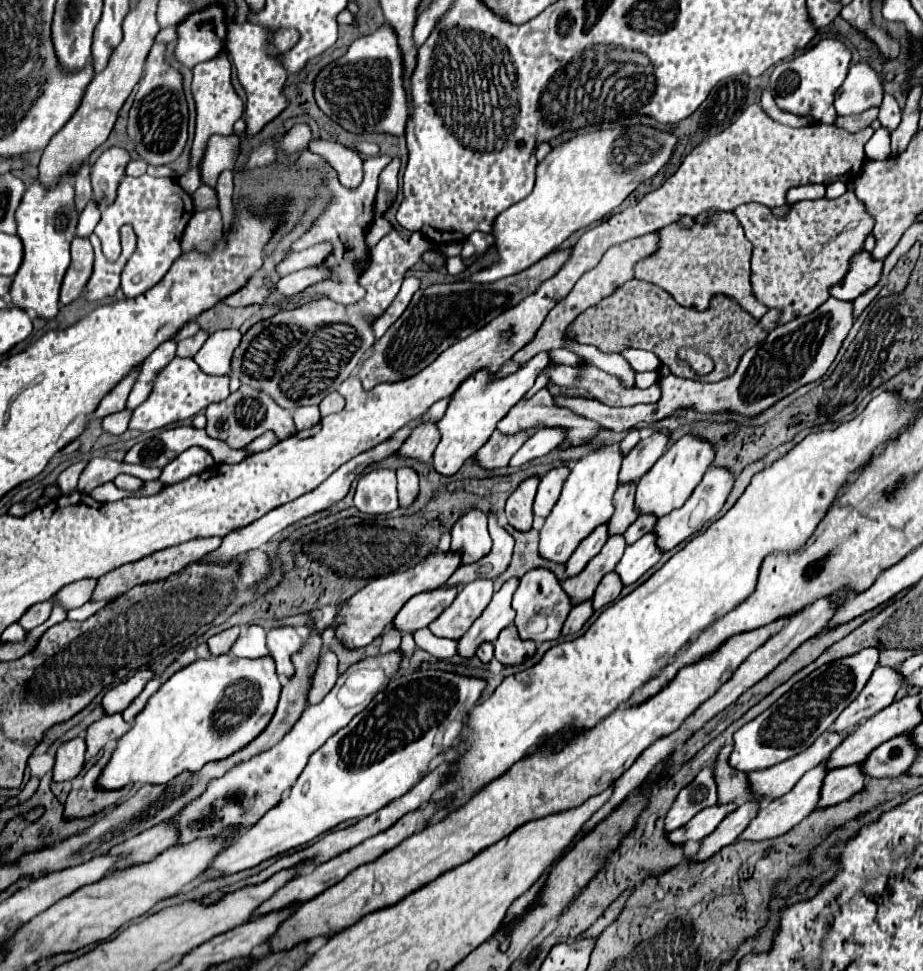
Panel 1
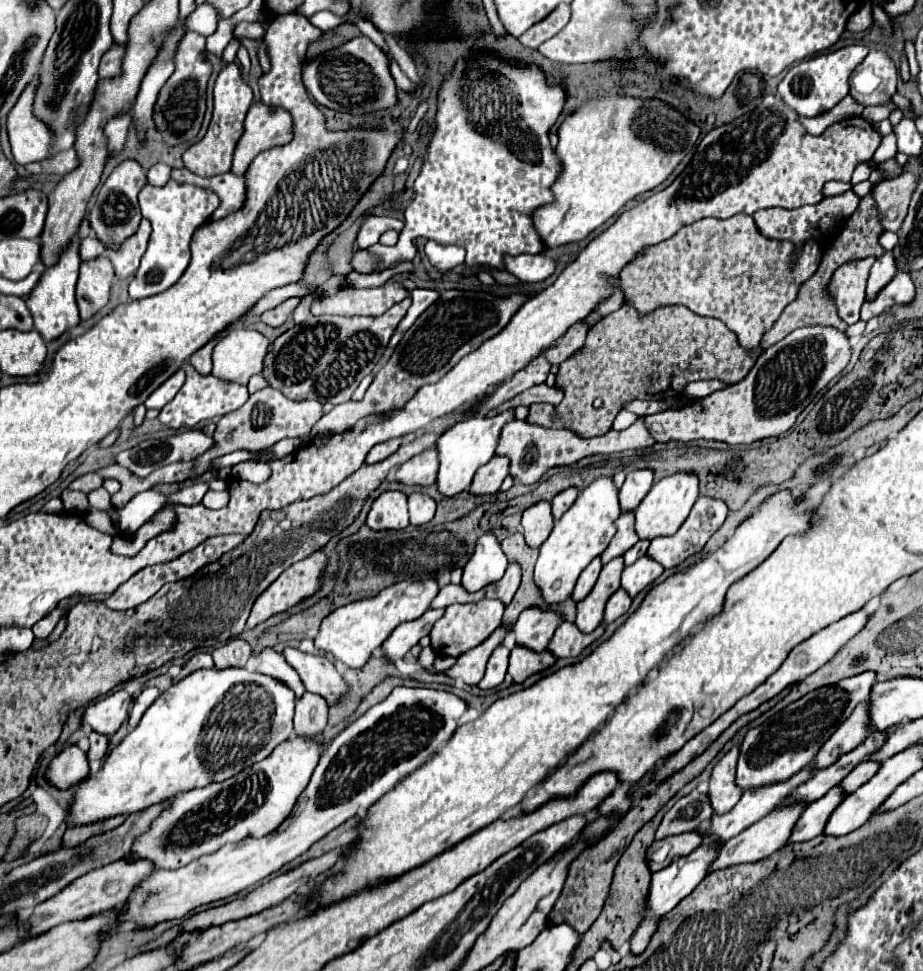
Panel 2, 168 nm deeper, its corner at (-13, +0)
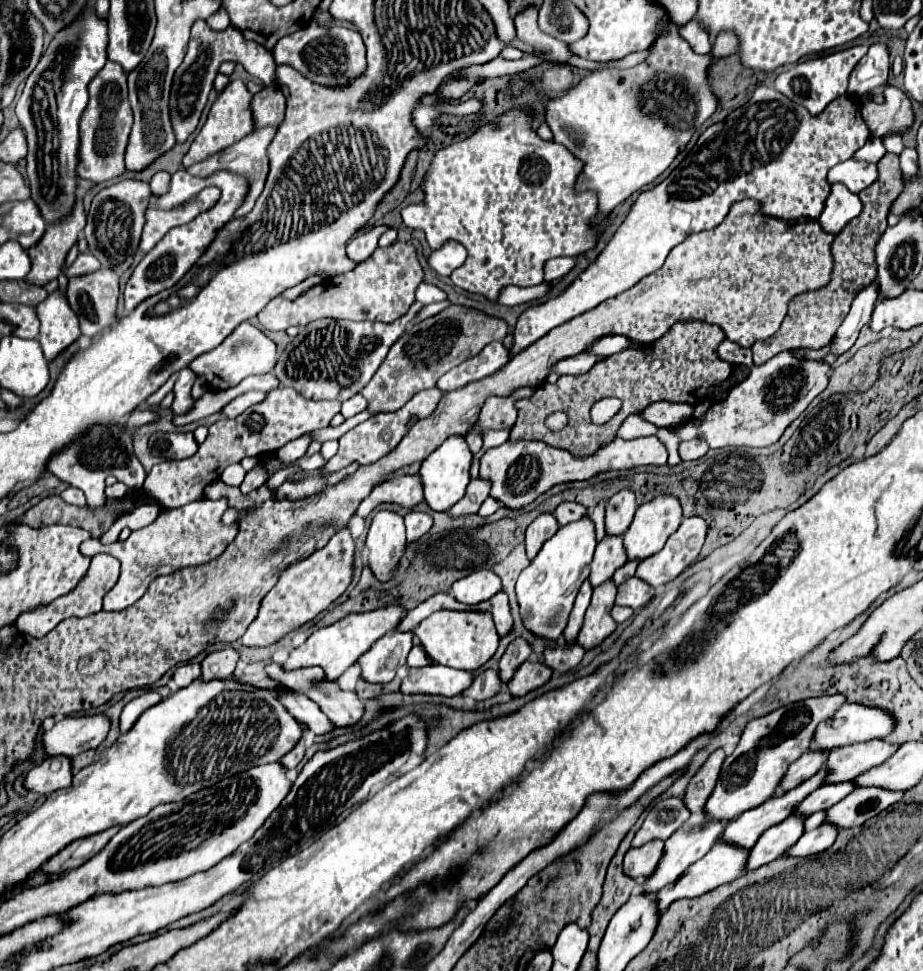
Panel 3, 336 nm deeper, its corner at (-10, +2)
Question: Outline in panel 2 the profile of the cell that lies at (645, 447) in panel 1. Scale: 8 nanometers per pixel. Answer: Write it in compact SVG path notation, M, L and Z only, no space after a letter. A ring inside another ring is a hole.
M641 469L627 473L627 479L623 487L619 489L619 505L623 513L631 513L637 509L637 505L643 501L643 497L649 493L653 485L653 471Z

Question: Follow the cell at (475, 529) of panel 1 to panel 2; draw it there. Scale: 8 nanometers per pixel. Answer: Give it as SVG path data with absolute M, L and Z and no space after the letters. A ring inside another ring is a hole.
M485 535L477 543L473 557L463 569L461 585L467 593L475 593L499 581L505 575L505 569L507 569L507 557L501 551L499 541L493 535Z

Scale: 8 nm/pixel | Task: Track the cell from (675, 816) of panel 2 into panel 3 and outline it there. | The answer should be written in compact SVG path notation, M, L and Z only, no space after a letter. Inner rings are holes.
M674 797L674 799L656 801L650 807L642 827L638 829L632 841L632 847L646 845L648 841L654 841L654 839L666 841L678 827L682 827L688 821L688 817L690 817L690 811L682 799Z

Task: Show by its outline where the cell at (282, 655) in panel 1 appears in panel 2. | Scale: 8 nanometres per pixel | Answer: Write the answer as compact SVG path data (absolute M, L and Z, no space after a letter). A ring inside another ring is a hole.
M287 647L283 651L285 661L297 671L309 693L321 695L329 707L337 705L343 695L349 693L349 685L343 675L337 673L335 665L325 655L303 653Z

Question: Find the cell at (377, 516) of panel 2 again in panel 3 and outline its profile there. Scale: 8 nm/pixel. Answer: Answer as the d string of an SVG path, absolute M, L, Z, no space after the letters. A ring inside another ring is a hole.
M390 509L376 511L366 535L366 547L370 549L368 565L380 581L386 581L392 575L402 557L404 545L406 527L402 515Z

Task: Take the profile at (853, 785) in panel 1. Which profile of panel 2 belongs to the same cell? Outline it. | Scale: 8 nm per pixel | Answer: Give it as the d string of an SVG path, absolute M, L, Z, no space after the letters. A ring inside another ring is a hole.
M833 787L829 793L825 793L821 799L817 799L815 803L811 803L801 817L797 819L797 825L791 831L791 837L787 843L801 843L801 841L809 841L817 835L821 835L821 829L825 829L825 821L829 819L829 813L833 813L833 809L845 799L845 795L841 793L841 789Z

